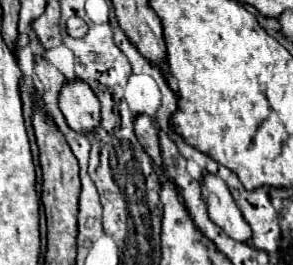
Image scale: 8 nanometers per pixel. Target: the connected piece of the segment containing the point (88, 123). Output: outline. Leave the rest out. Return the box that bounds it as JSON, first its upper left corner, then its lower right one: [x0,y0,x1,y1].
[59,79,99,133]

